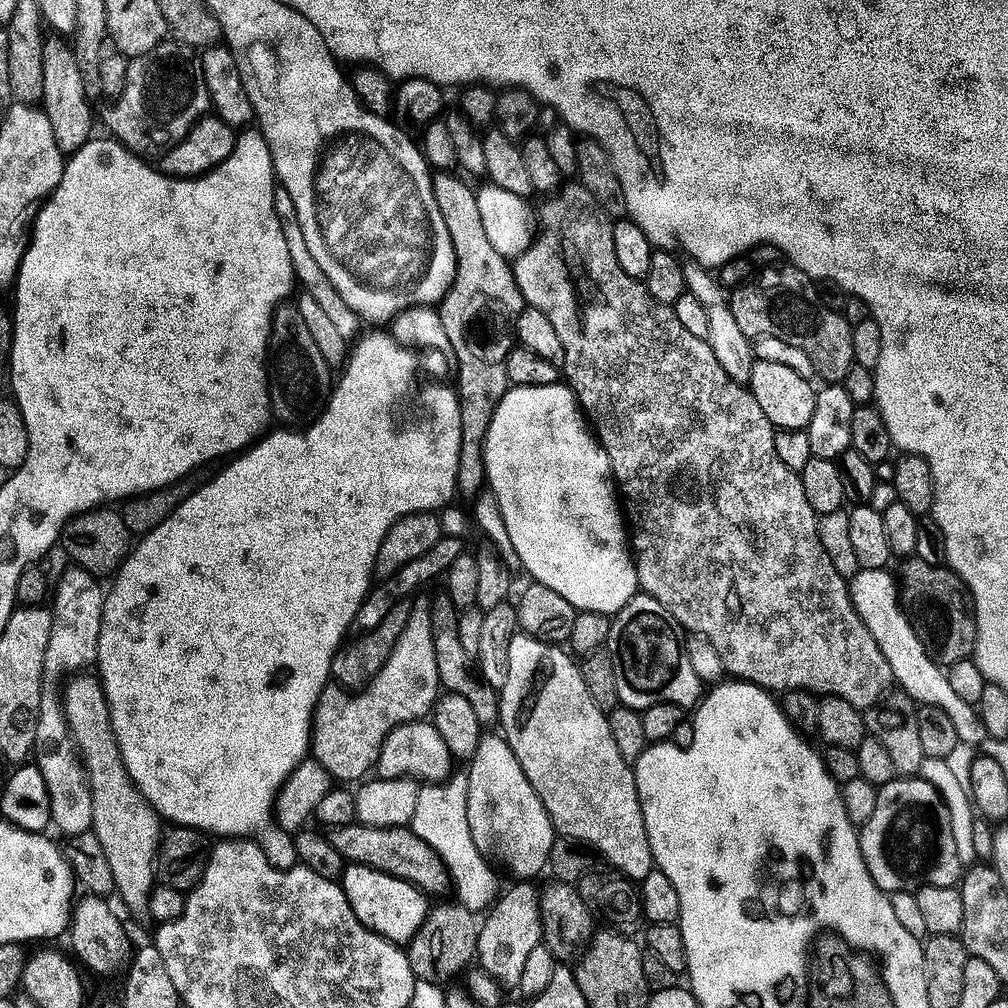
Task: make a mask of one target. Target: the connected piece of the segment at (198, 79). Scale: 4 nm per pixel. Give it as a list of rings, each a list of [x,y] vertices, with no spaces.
[[[161,55],[157,64],[136,62],[129,67],[124,93],[105,114],[113,137],[141,158],[163,157],[172,145],[184,140],[192,127],[213,111],[212,94],[204,77],[204,65],[184,56]]]

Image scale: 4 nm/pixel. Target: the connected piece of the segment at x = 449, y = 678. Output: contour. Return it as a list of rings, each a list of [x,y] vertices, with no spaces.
[[[440,592],[440,595],[435,599],[432,598],[430,603],[431,624],[435,636],[436,661],[438,663],[438,678],[440,679],[441,689],[445,693],[453,692],[462,698],[466,698],[466,702],[470,702],[470,707],[474,709],[474,715],[478,717],[480,725],[499,725],[500,692],[485,684],[477,661],[462,645],[459,634],[459,608],[457,608],[447,592]]]

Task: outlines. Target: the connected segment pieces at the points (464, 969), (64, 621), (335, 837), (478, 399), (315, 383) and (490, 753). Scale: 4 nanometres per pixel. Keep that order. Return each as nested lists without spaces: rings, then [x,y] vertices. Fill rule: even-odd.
[[[448,902],[437,903],[440,905],[438,905],[437,908],[435,905],[435,907],[433,907],[431,911],[429,911],[428,917],[426,918],[426,922],[422,926],[422,930],[418,930],[418,934],[415,936],[415,938],[412,939],[412,943],[407,945],[407,948],[406,948],[406,951],[408,953],[408,961],[410,962],[410,966],[414,970],[416,979],[417,981],[420,981],[423,983],[425,980],[425,982],[428,984],[444,984],[445,983],[444,985],[447,985],[449,982],[452,982],[452,981],[447,982],[447,980],[452,980],[455,978],[455,976],[460,976],[460,975],[461,975],[460,977],[463,977],[465,973],[467,973],[469,969],[473,967],[474,961],[477,959],[476,951],[478,950],[478,938],[480,937],[480,925],[481,925],[481,921],[478,919],[477,913],[470,911],[470,909],[464,907],[464,905],[459,902],[453,902],[453,904],[444,904],[444,903],[448,903]]]
[[[69,567],[65,570],[60,585],[57,588],[55,585],[54,599],[50,604],[52,633],[46,654],[46,668],[51,675],[53,672],[56,676],[62,675],[63,672],[80,674],[96,664],[98,638],[102,632],[102,618],[104,617],[106,592],[105,589],[100,589],[101,581],[91,576],[84,568]]]
[[[357,822],[331,829],[330,839],[334,850],[338,850],[338,854],[342,854],[349,865],[378,870],[382,874],[405,880],[429,898],[444,898],[450,892],[448,867],[434,849],[426,846],[426,842],[419,840],[408,828],[375,828]]]
[[[440,174],[434,179],[434,190],[438,198],[438,206],[442,210],[442,218],[446,218],[446,226],[452,235],[454,250],[456,251],[456,277],[452,289],[445,294],[438,305],[442,325],[446,328],[446,335],[455,344],[456,357],[464,377],[458,383],[460,397],[460,413],[462,414],[462,450],[460,451],[460,465],[458,466],[457,489],[468,496],[476,496],[485,491],[486,477],[484,474],[484,439],[490,430],[490,422],[498,410],[504,395],[510,391],[506,362],[510,358],[514,341],[516,340],[516,323],[524,313],[525,303],[522,290],[518,290],[518,282],[513,265],[509,257],[498,254],[494,245],[486,235],[486,226],[482,226],[482,212],[478,210],[478,198],[473,189],[468,189],[456,174]],[[460,328],[468,331],[468,336],[460,340]]]
[[[299,307],[277,308],[272,320],[272,337],[268,340],[267,365],[268,393],[272,415],[277,421],[285,420],[288,423],[285,425],[296,426],[299,420],[307,421],[313,414],[328,407],[334,387],[334,369],[326,362],[326,358],[322,358]]]
[[[483,735],[467,773],[467,821],[474,844],[485,859],[497,860],[509,868],[515,879],[537,879],[551,863],[558,833],[536,788],[526,778],[521,763],[501,735]]]

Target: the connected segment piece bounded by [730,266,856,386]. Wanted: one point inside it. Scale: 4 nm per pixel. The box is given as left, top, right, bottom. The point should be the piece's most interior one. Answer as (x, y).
(791, 308)

